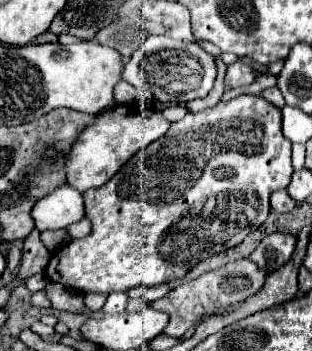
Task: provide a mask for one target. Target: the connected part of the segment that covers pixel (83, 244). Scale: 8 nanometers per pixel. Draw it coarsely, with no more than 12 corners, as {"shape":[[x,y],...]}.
{"shape":[[281,110],[189,112],[83,194],[51,282],[111,294],[241,244],[293,174]]}

